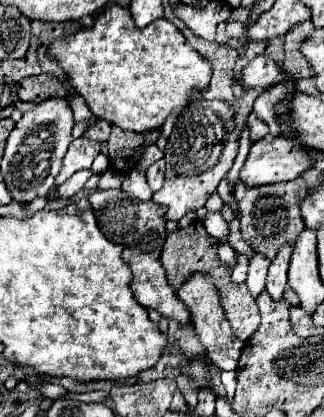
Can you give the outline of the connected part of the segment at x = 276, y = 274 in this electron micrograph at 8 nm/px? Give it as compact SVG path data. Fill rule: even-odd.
M287 244L279 250L277 258L271 262L269 266L269 276L267 276L267 292L271 296L271 300L279 302L283 300L283 290L287 286L287 266L289 266L289 258L293 252L293 244Z

